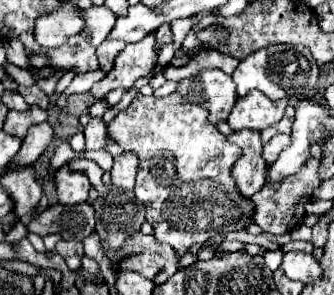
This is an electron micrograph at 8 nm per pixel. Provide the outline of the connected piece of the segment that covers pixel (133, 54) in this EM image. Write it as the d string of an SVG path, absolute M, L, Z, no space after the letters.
M155 32L147 34L141 42L127 44L123 52L115 58L113 70L91 88L95 98L105 98L109 90L123 88L129 90L137 78L149 74L157 64L157 38Z

